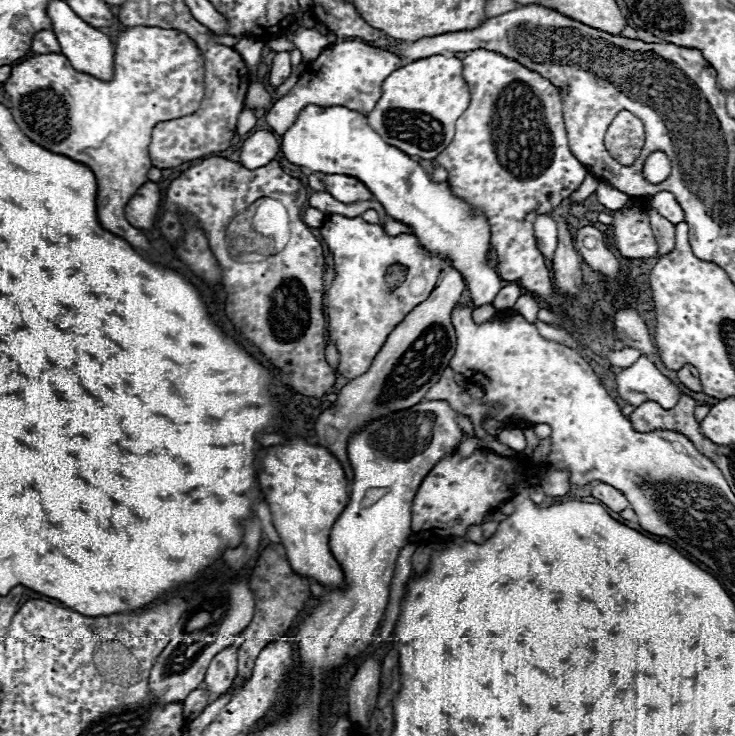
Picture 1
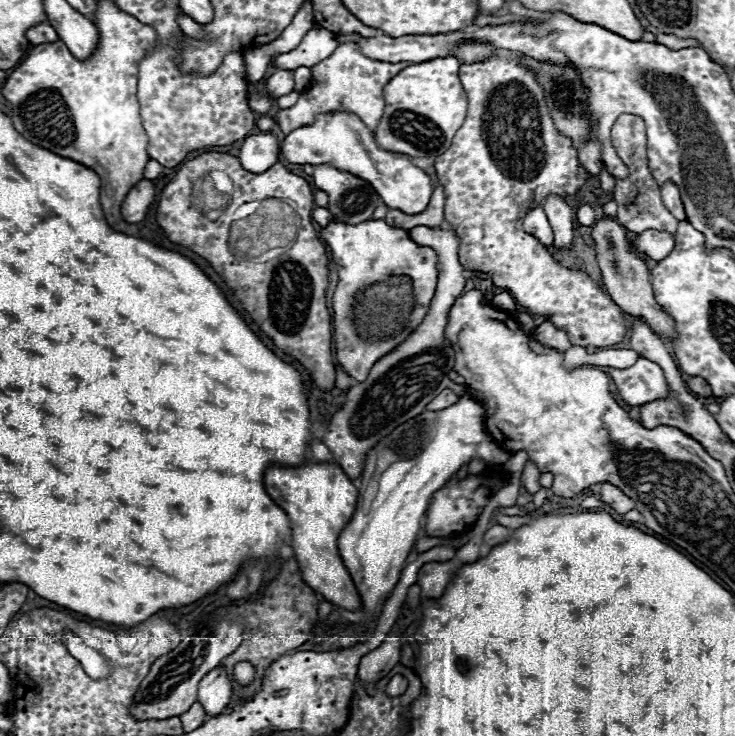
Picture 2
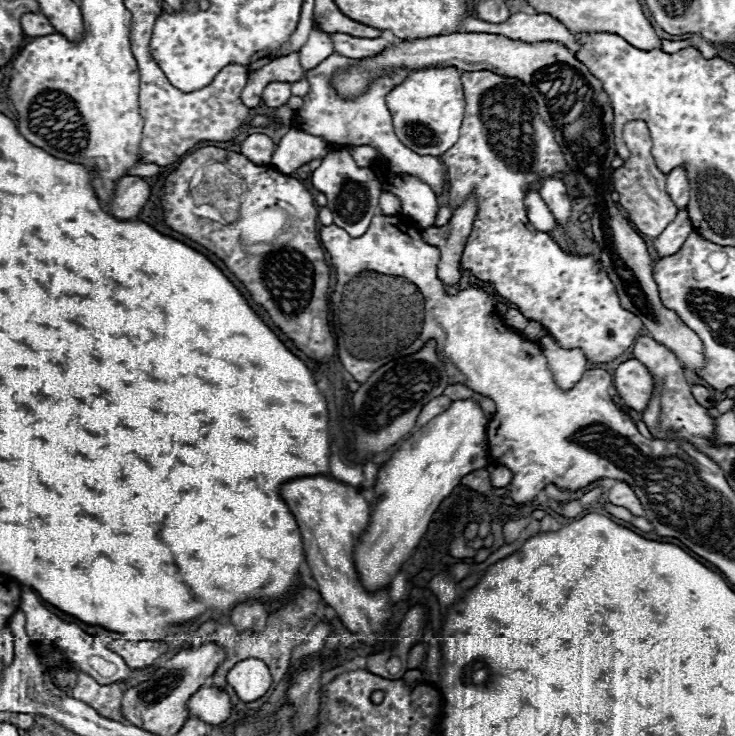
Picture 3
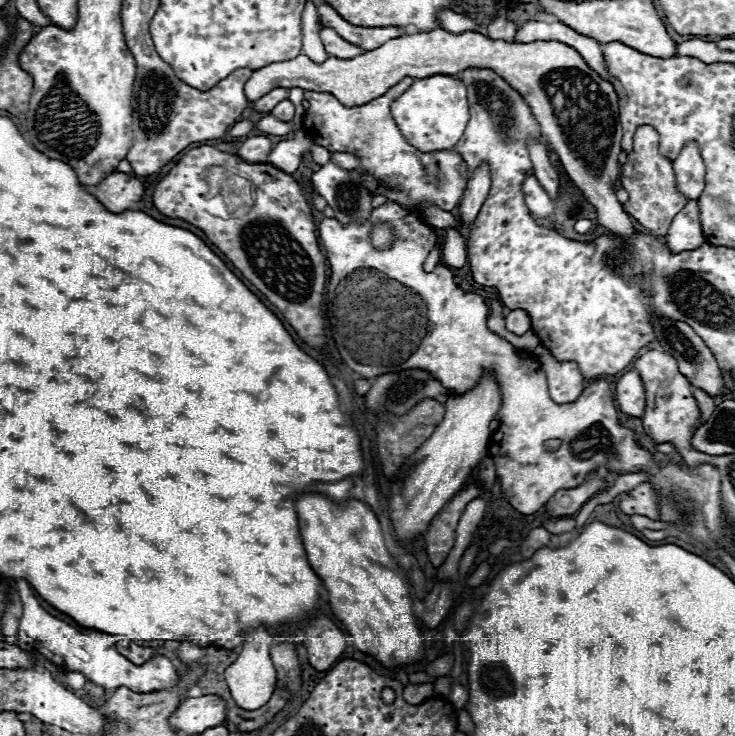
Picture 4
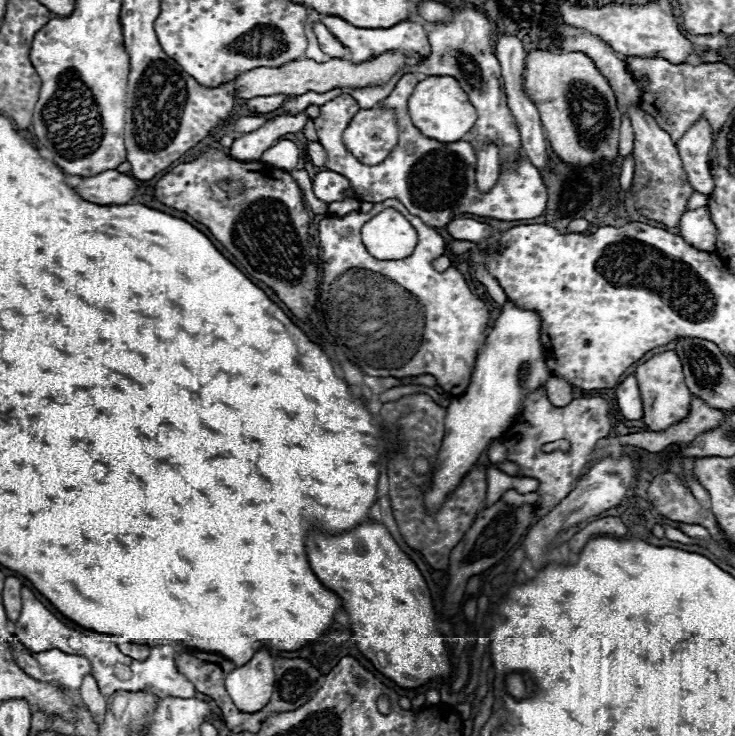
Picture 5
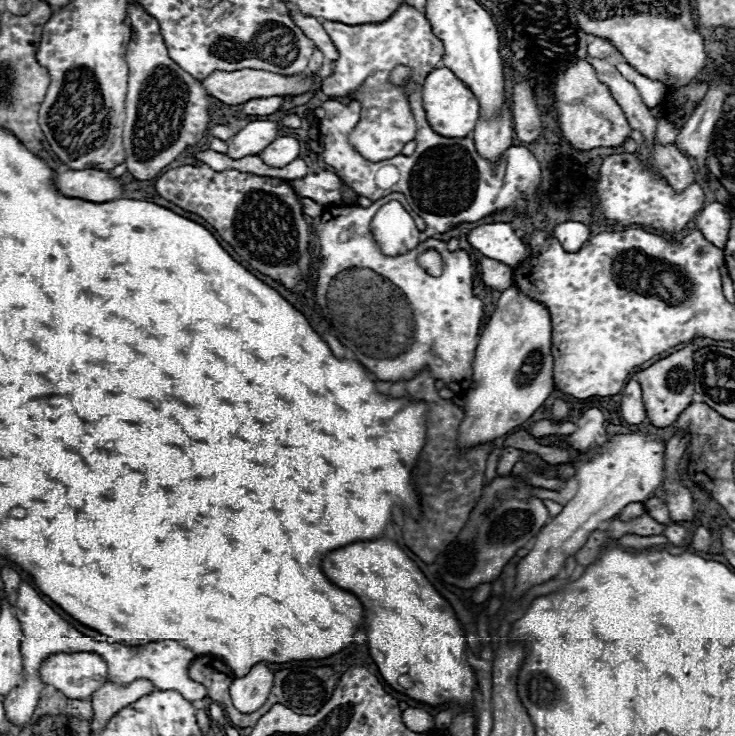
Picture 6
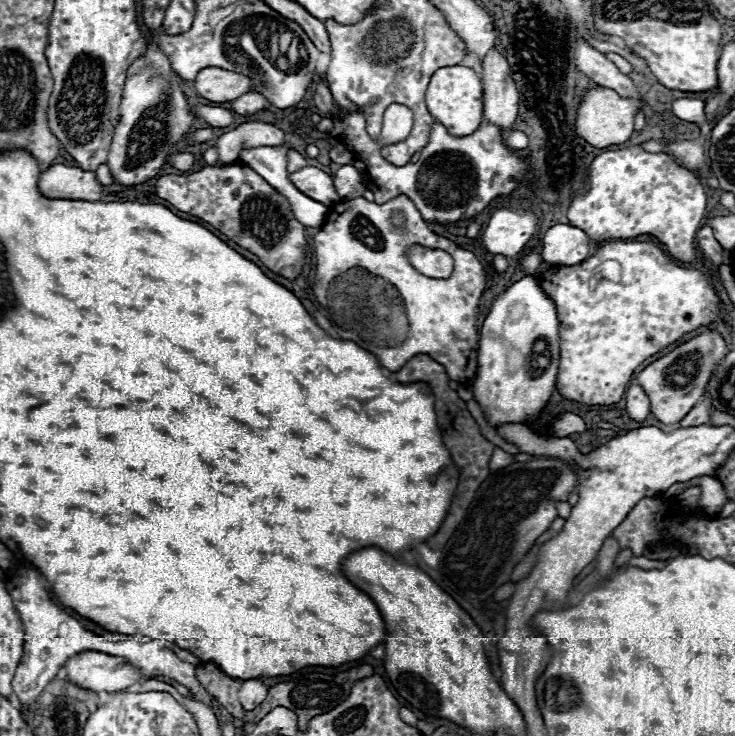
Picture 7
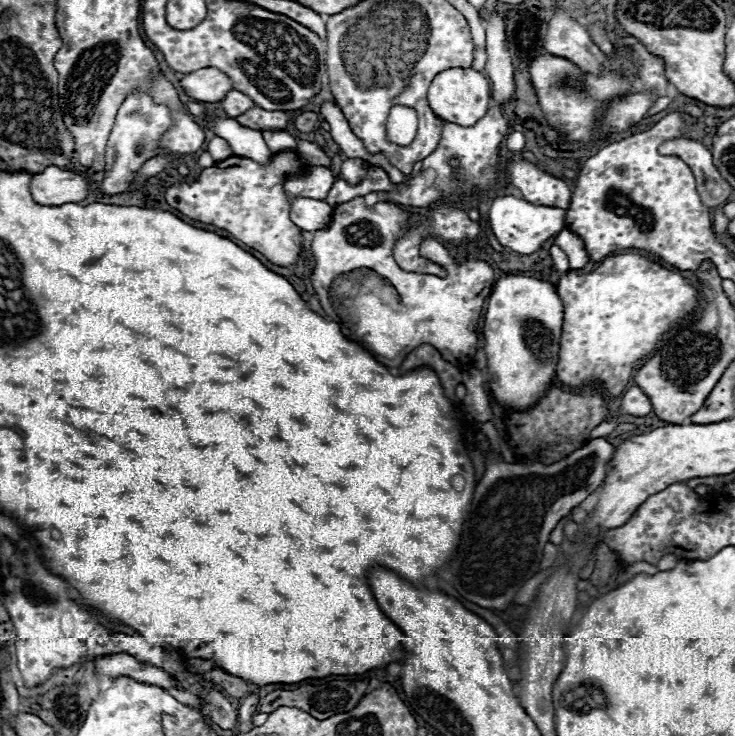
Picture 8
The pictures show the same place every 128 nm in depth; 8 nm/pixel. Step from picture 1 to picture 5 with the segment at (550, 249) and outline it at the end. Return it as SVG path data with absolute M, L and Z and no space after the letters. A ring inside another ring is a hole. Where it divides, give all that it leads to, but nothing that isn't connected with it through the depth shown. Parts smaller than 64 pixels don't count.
M404 74L396 88L390 92L388 98L380 102L380 106L394 110L396 124L400 128L400 140L390 150L388 158L376 166L366 166L358 162L352 152L342 142L342 132L350 124L354 115L360 110L360 106L350 94L336 96L334 100L320 106L318 118L314 118L314 128L318 132L318 142L324 146L328 154L326 166L334 172L340 172L346 176L364 202L380 202L388 196L396 196L402 200L402 204L408 208L410 214L420 216L428 226L432 228L444 228L448 220L460 216L460 214L476 214L476 216L490 216L498 220L524 220L524 218L536 218L546 210L546 186L542 182L540 172L528 162L526 156L520 156L520 162L510 170L502 172L496 186L484 194L476 188L476 156L468 142L436 142L426 136L422 136L410 122L408 116L408 98L416 86L418 78L414 74Z

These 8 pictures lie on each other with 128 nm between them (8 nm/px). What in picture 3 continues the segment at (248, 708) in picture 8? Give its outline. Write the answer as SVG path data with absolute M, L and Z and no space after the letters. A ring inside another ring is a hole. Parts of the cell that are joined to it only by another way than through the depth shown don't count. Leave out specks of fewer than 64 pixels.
M248 600L234 606L230 612L232 624L238 628L238 632L252 630L254 634L262 634L266 626L266 608L260 600ZM246 658L228 672L228 684L234 688L240 700L252 702L266 694L272 684L272 676L262 660Z

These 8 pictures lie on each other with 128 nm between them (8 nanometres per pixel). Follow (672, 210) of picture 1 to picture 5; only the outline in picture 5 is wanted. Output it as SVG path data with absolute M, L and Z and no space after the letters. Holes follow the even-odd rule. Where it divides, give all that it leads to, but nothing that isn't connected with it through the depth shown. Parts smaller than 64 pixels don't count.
M698 120L678 140L678 152L680 152L682 166L688 176L690 186L696 192L706 194L706 196L710 196L714 190L714 180L712 180L710 164L708 164L710 146L712 146L712 132L706 120Z

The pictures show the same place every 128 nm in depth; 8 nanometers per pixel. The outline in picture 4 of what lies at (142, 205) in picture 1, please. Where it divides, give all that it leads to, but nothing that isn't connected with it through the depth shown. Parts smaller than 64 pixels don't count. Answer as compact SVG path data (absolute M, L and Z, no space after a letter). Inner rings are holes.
M112 172L102 184L92 188L92 194L110 210L110 212L126 212L132 202L138 202L144 194L144 186L130 174Z

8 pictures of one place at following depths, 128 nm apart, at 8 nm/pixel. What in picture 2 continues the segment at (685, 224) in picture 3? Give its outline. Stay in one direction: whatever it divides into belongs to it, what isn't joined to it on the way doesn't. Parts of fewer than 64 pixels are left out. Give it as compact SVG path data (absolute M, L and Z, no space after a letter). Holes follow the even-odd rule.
M644 230L640 234L634 234L630 244L638 254L646 254L652 260L662 260L674 248L672 236L660 230Z

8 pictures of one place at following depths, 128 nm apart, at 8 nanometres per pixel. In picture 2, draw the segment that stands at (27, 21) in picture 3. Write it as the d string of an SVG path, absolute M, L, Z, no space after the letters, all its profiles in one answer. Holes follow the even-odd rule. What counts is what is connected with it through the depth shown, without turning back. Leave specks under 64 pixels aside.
M46 22L30 28L30 30L26 32L26 38L30 40L32 46L36 46L36 44L50 44L50 42L56 42L56 40L58 40L54 28L52 28L50 24L46 24Z

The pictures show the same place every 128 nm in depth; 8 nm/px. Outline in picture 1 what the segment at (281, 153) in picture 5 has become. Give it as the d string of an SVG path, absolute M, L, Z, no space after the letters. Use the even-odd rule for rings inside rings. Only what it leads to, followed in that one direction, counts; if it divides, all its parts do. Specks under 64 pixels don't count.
M308 104L282 134L282 154L290 164L310 168L312 172L356 176L386 208L388 216L412 228L418 244L428 254L448 260L464 276L474 306L494 302L494 296L500 292L504 282L488 264L488 220L466 200L454 196L448 182L434 182L408 154L386 144L382 136L372 130L364 114L344 106L324 108Z

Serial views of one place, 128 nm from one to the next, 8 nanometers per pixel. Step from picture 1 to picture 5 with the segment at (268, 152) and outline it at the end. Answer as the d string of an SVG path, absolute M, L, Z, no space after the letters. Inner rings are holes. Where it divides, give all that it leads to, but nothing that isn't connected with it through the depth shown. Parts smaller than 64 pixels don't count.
M300 112L296 116L276 116L262 128L248 132L242 138L236 138L228 154L240 162L256 162L260 160L262 152L268 150L280 136L302 132L306 122L308 122L306 112Z

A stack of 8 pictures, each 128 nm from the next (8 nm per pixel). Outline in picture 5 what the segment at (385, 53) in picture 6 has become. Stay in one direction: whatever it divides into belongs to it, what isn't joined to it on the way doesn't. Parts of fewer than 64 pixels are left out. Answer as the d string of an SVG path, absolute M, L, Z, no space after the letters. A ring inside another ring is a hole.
M324 16L322 18L322 24L348 48L352 50L354 46L354 58L350 56L350 60L356 62L356 56L378 56L380 52L388 52L388 50L402 50L406 54L428 54L430 52L430 44L428 44L428 38L422 30L422 24L418 22L412 22L412 20L406 20L406 22L400 22L392 28L356 28L348 22L344 22L342 18L338 16Z

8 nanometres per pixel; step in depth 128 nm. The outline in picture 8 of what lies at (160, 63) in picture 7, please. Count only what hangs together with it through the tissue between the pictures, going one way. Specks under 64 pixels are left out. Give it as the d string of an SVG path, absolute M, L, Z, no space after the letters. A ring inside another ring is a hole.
M132 92L126 102L120 106L114 128L106 146L106 178L102 182L102 192L108 196L124 192L136 178L138 170L150 158L160 154L160 138L166 130L174 126L170 116L170 106L154 104L154 100L144 92Z

